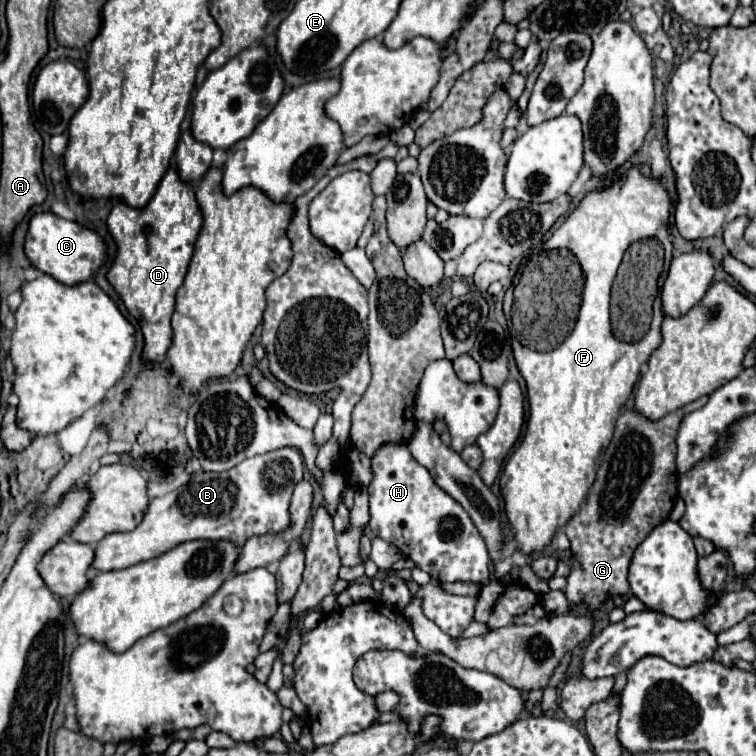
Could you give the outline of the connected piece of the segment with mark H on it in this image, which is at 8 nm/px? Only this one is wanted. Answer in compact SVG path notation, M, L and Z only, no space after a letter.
M388 442L374 452L370 464L374 474L368 486L370 532L394 544L436 582L474 580L486 584L490 568L484 538L466 510L440 486L436 486L430 472L412 458L408 446Z

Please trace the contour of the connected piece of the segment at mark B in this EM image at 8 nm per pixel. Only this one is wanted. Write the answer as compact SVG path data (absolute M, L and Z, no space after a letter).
M280 448L248 458L226 472L194 474L186 486L150 500L142 522L132 532L112 532L98 540L92 568L100 572L122 570L188 540L228 540L240 548L252 536L282 534L292 524L290 500L302 474L304 462L296 448Z

